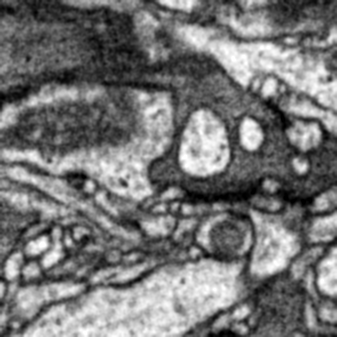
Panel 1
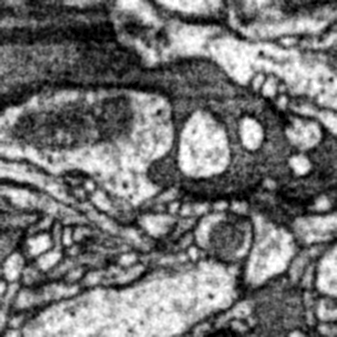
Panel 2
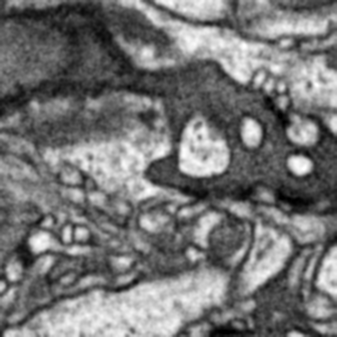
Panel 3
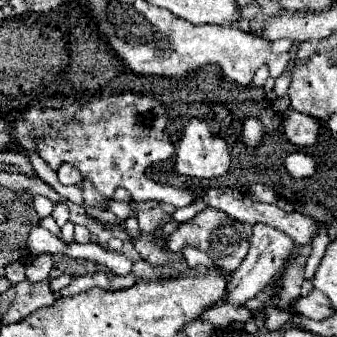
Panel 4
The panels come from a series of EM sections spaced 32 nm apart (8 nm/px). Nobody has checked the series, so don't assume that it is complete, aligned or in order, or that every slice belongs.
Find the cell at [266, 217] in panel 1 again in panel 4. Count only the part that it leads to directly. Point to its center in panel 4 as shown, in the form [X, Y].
[269, 247]

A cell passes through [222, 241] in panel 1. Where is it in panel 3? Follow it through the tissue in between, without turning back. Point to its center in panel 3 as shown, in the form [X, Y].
[227, 241]

